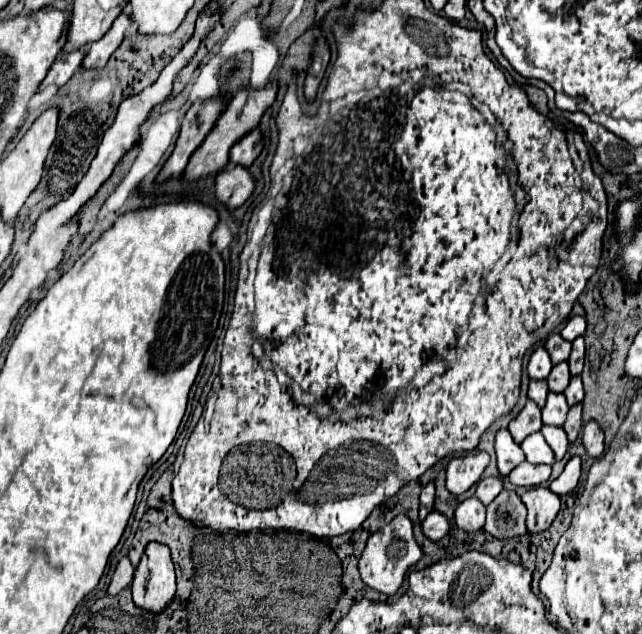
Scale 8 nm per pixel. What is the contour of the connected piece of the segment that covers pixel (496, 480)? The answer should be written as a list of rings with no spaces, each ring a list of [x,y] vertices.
[[[486,477],[486,479],[482,479],[482,481],[478,483],[474,495],[476,495],[484,505],[488,505],[502,489],[504,489],[502,477]]]

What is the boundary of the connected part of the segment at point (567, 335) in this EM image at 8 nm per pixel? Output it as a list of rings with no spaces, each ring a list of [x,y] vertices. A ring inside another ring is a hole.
[[[574,315],[568,319],[568,323],[564,325],[564,329],[560,331],[564,339],[568,341],[574,341],[578,335],[584,335],[586,333],[586,319],[580,317],[580,315]]]

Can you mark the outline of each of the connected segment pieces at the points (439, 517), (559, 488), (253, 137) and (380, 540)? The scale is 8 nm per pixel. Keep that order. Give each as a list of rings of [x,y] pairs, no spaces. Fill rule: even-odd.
[[[432,511],[424,521],[422,521],[422,529],[424,533],[432,539],[432,541],[440,541],[450,529],[454,527],[454,521],[448,519],[444,513],[440,511]]]
[[[572,457],[564,471],[560,473],[560,477],[556,477],[552,483],[550,483],[550,489],[558,495],[568,495],[570,491],[576,489],[578,485],[578,479],[580,479],[580,465],[582,465],[582,459],[580,457]]]
[[[254,129],[234,145],[234,151],[230,153],[230,163],[250,167],[252,161],[260,155],[260,151],[262,151],[262,135],[258,129]]]
[[[398,515],[394,517],[386,527],[382,527],[380,531],[376,531],[368,543],[366,543],[366,549],[360,557],[360,575],[362,575],[362,581],[384,593],[384,595],[396,595],[396,591],[402,587],[404,583],[404,577],[408,573],[408,567],[416,565],[420,559],[424,557],[424,549],[418,545],[418,541],[414,539],[414,529],[412,529],[412,521],[408,519],[408,515]],[[402,537],[402,539],[398,539]],[[392,541],[404,541],[404,549],[400,549],[398,553],[390,553],[390,547],[392,547]]]

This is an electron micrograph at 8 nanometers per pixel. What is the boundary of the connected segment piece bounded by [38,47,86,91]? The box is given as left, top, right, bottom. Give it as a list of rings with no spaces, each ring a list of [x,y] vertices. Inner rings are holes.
[[[82,47],[78,51],[72,51],[72,53],[66,53],[66,55],[60,55],[54,61],[54,65],[50,67],[46,79],[40,83],[38,91],[44,91],[52,83],[56,83],[58,87],[62,87],[74,75],[74,71],[78,71],[78,67],[80,67],[80,63],[84,59],[84,53],[86,53],[86,47]]]

